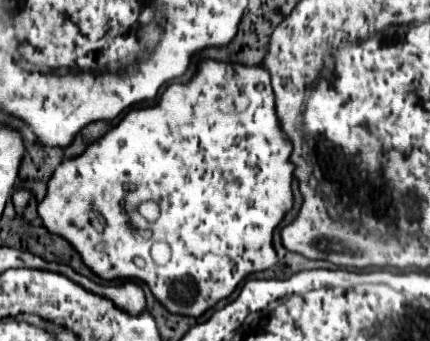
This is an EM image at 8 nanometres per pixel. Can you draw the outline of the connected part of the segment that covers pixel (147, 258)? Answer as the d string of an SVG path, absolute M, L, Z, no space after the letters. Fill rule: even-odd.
M204 58L198 62L198 70L196 74L192 76L192 80L188 84L170 84L164 94L160 96L158 104L156 106L146 106L146 108L132 108L124 118L122 122L108 130L108 134L104 134L100 140L92 142L84 154L76 156L76 158L70 158L62 164L56 166L52 178L48 180L48 188L46 188L46 196L44 200L38 204L38 216L42 218L42 224L44 228L50 232L50 234L56 234L56 236L62 236L64 240L68 240L72 244L72 248L80 254L82 262L102 280L142 280L148 284L150 292L154 294L154 298L170 312L170 314L180 314L180 316L192 316L192 318L198 318L202 316L208 308L212 308L218 300L222 298L228 298L236 286L252 272L260 272L260 270L268 270L272 268L276 262L278 262L278 254L272 246L272 236L274 236L274 230L276 226L282 222L282 218L286 216L288 210L292 210L292 204L294 204L294 194L292 194L292 178L294 178L294 164L290 162L290 154L292 154L292 142L290 138L286 136L286 132L282 130L280 126L280 120L278 120L278 114L276 114L276 104L274 104L274 92L272 92L272 86L270 86L270 74L268 70L264 70L262 64L258 66L244 66L244 64L228 64L228 62L218 62L218 60L210 60L210 58ZM236 96L246 96L248 98L248 106L244 110L236 110L234 106L234 98ZM120 190L124 190L124 198L132 198L134 194L148 194L148 198L158 198L162 200L162 208L160 208L160 218L154 222L152 226L152 240L164 240L168 246L170 246L170 260L168 264L164 266L156 266L152 262L152 256L150 256L150 246L152 242L148 238L144 238L140 232L132 230L130 224L128 224L128 218L120 206ZM94 206L102 206L104 214L102 214L102 220L104 220L104 228L98 230L92 222L90 222L90 210Z

